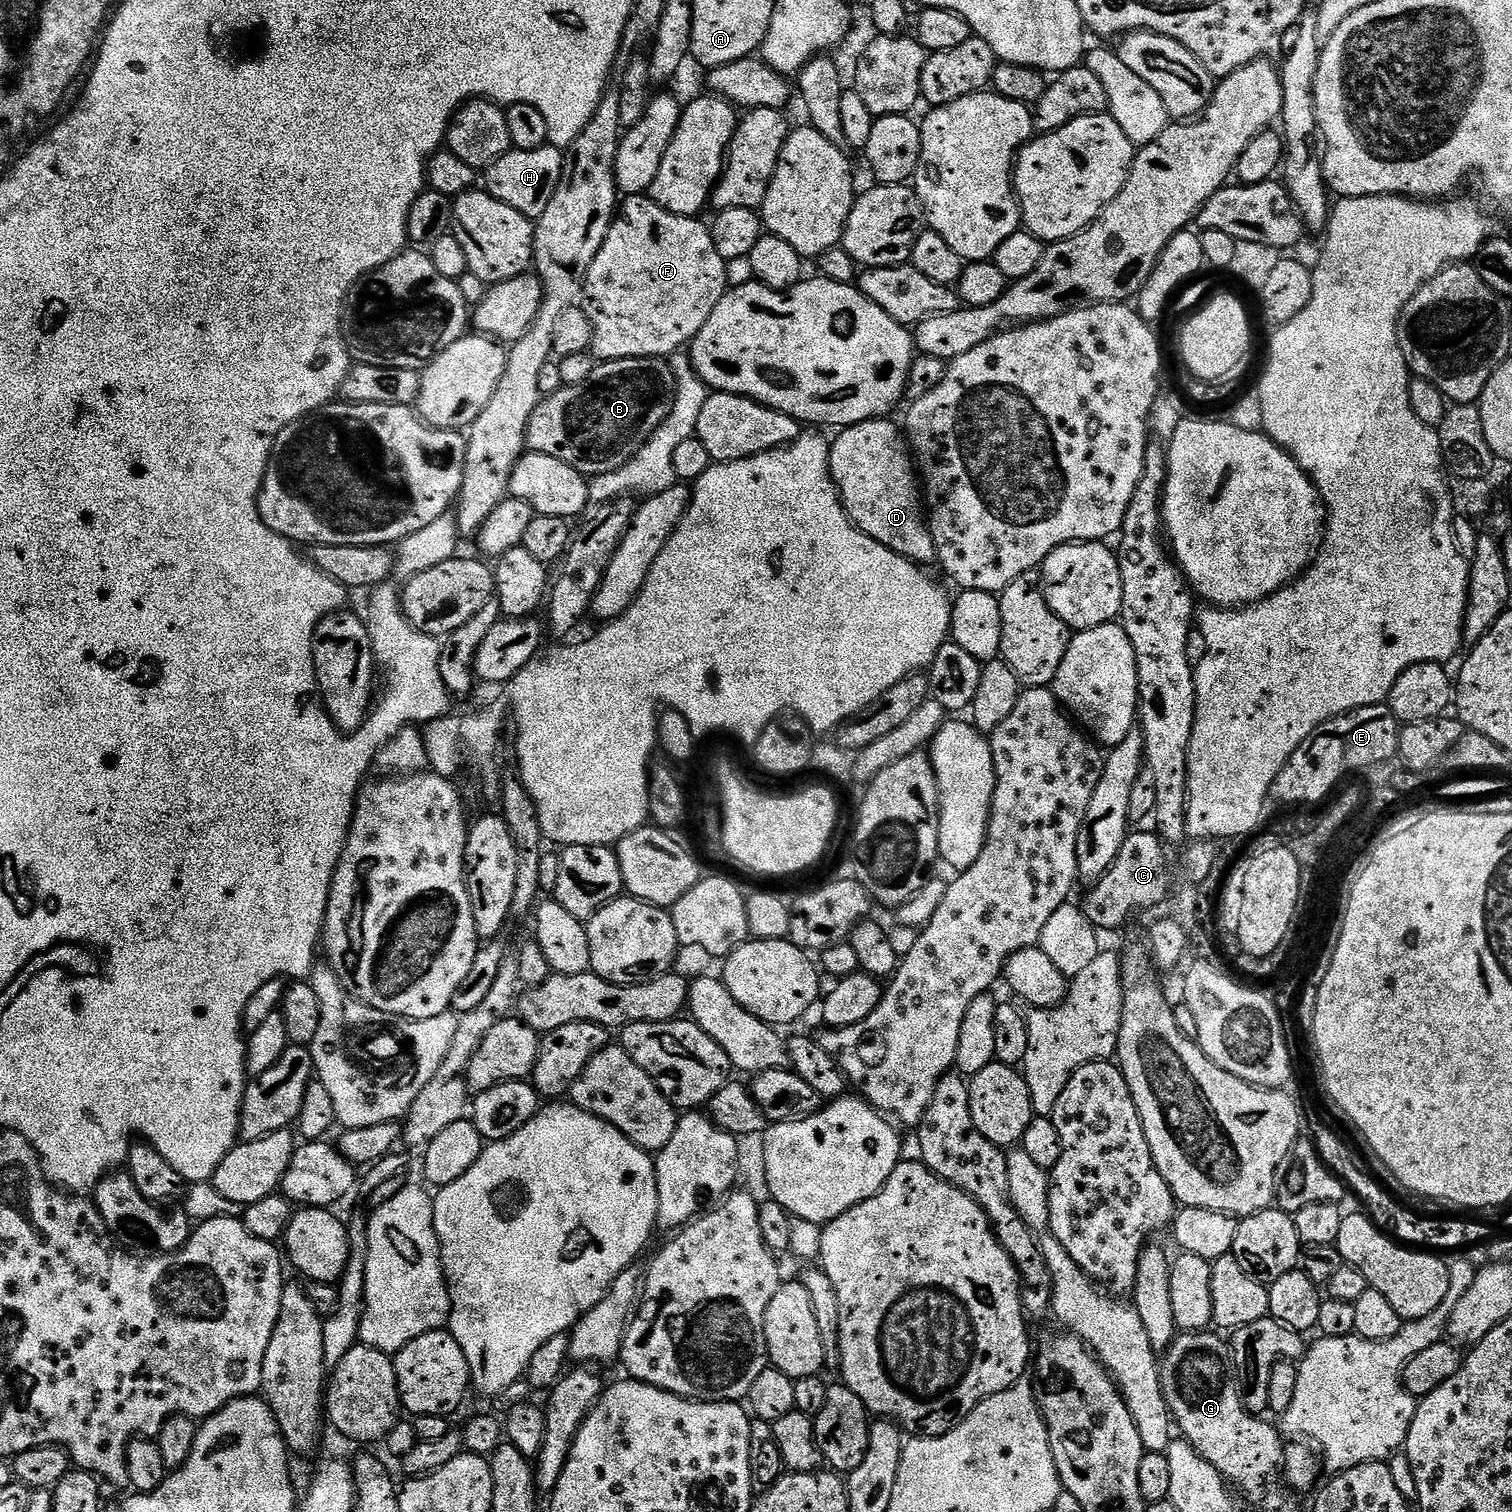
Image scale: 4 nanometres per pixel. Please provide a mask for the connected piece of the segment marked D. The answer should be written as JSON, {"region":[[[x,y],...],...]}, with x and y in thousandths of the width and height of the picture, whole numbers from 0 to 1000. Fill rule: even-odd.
{"region":[[[587,276],[573,278],[554,285],[553,291],[552,288],[549,294],[548,309],[550,311],[550,317],[556,325],[556,331],[558,333],[558,337],[566,349],[569,349],[575,356],[583,358],[583,361],[591,364],[595,368],[609,374],[614,374],[614,372],[619,370],[619,362],[614,350],[612,333],[607,319],[607,312],[596,284],[593,281],[593,284],[589,278]]]}

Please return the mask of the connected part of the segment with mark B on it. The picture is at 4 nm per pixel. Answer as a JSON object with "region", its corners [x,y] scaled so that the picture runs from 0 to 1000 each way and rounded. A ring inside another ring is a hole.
{"region":[[[435,235],[401,238],[395,240],[393,247],[382,255],[372,255],[368,259],[360,261],[356,269],[351,274],[348,284],[348,296],[350,299],[364,300],[374,308],[380,308],[387,316],[406,312],[417,306],[419,302],[428,292],[443,274],[447,262],[448,250],[444,246],[441,237]]]}

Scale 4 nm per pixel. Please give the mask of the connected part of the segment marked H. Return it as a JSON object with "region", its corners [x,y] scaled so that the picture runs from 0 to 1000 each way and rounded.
{"region":[[[360,97],[356,99],[343,99],[332,102],[329,107],[327,107],[323,111],[319,112],[319,124],[331,134],[335,134],[335,136],[340,136],[343,142],[349,144],[354,147],[358,142],[364,136],[364,131],[366,131],[366,126],[369,126],[369,120],[372,118],[374,101],[370,98]]]}

